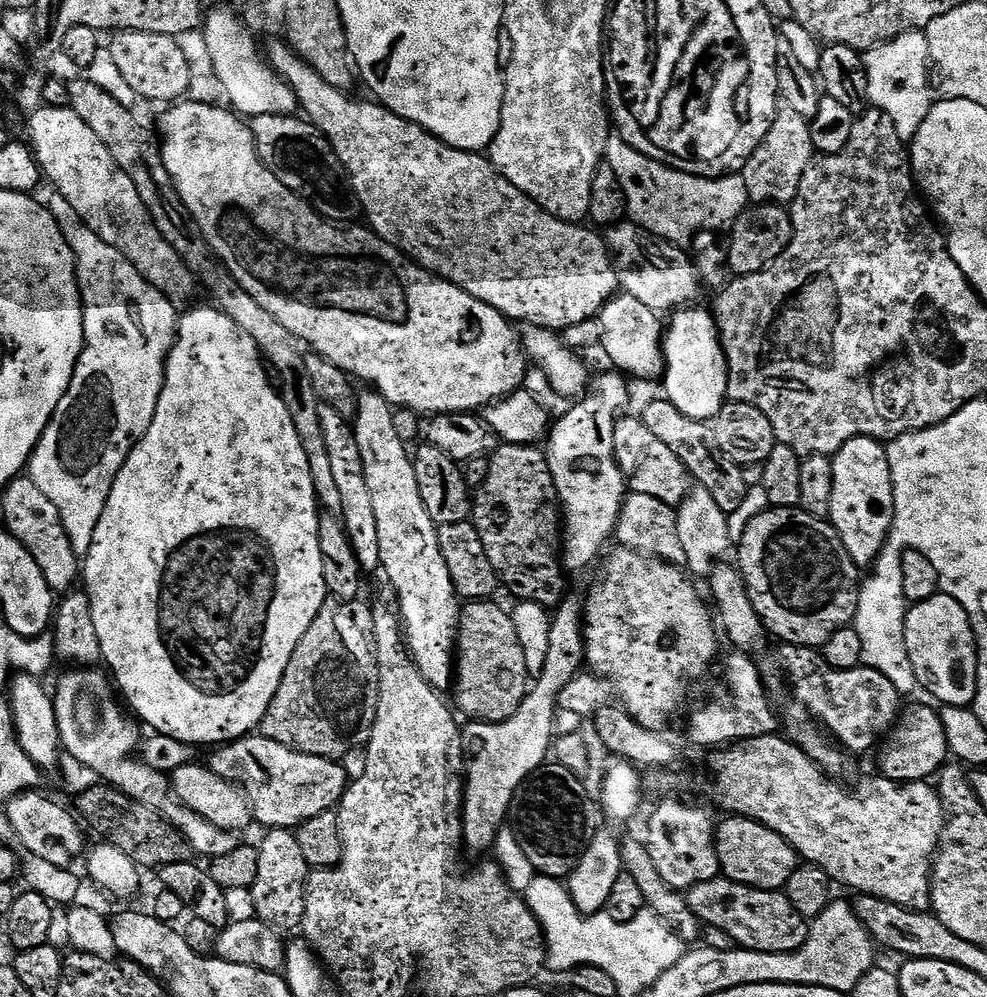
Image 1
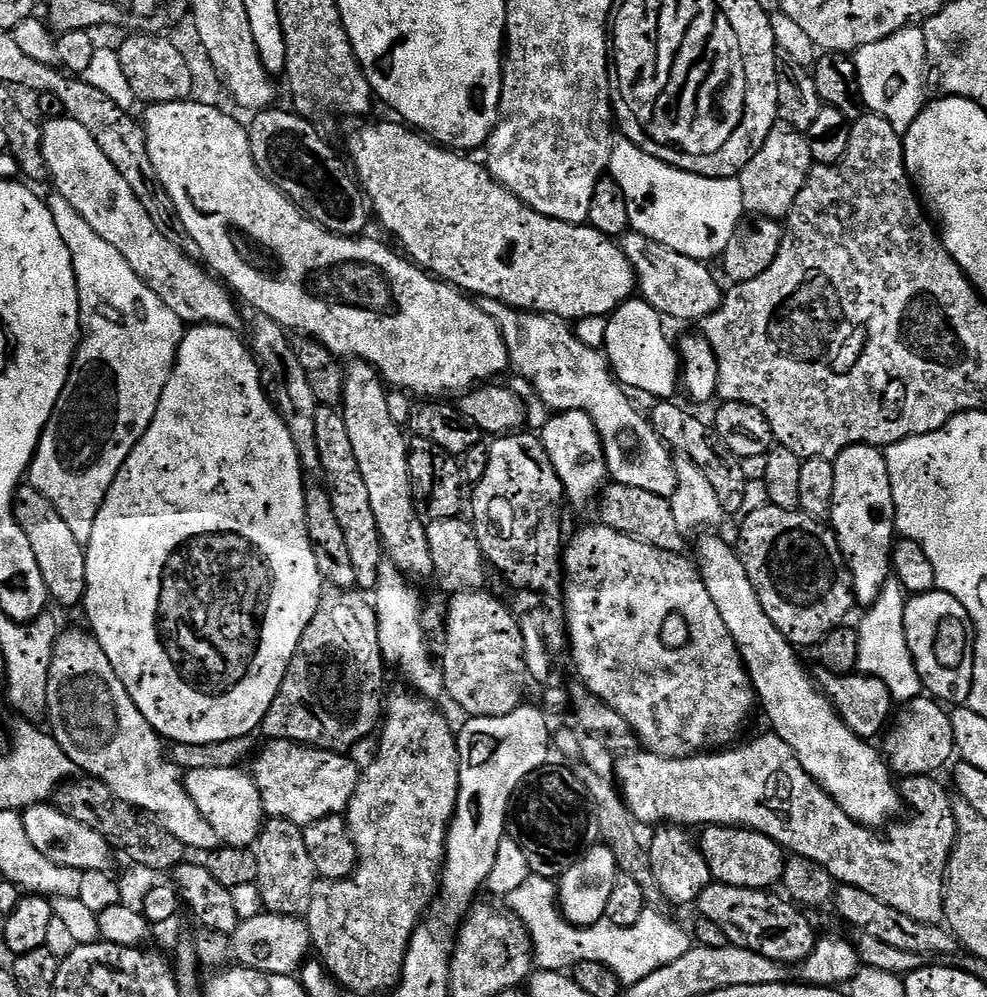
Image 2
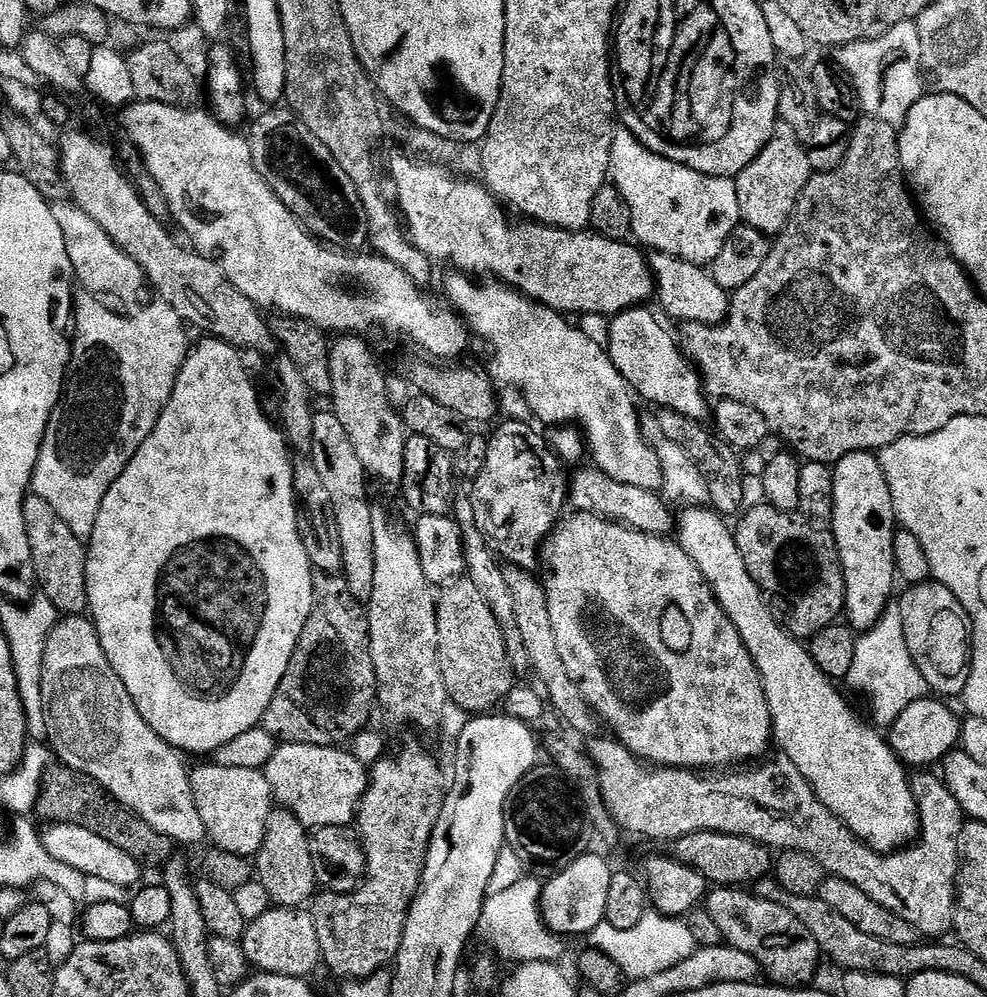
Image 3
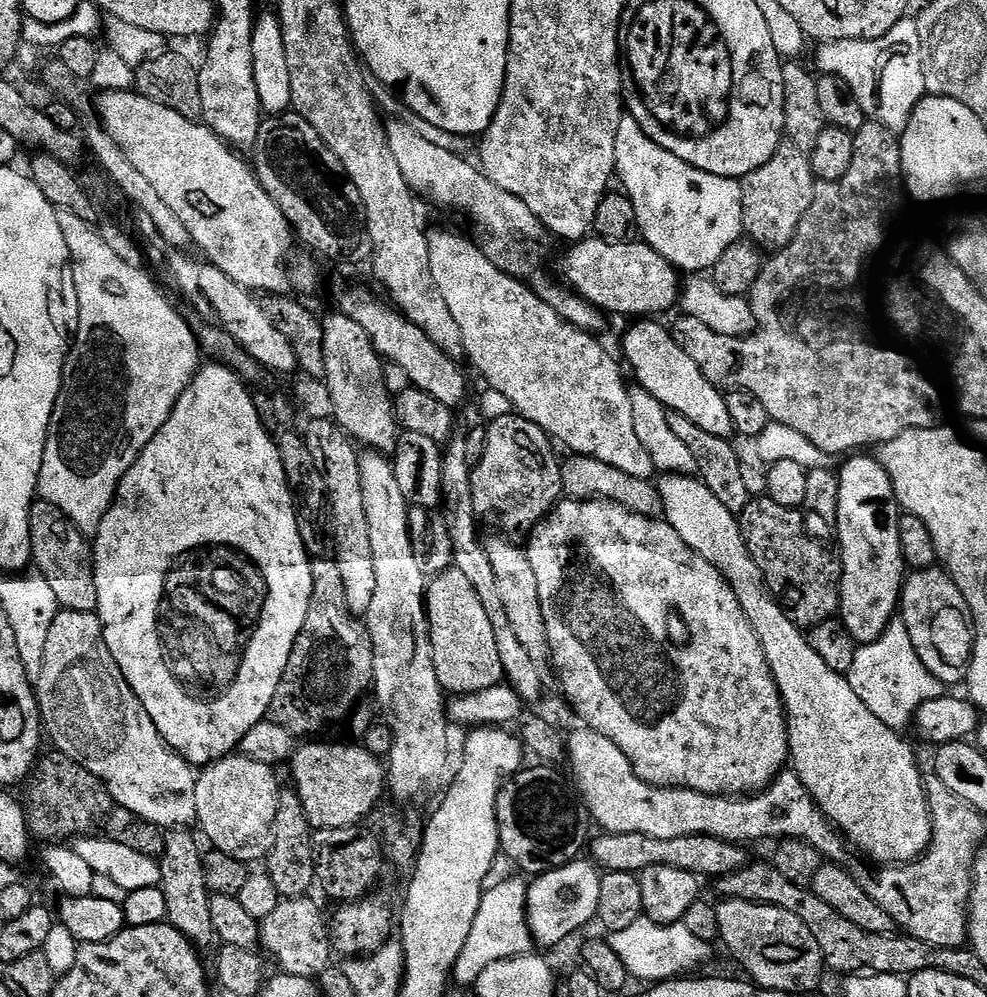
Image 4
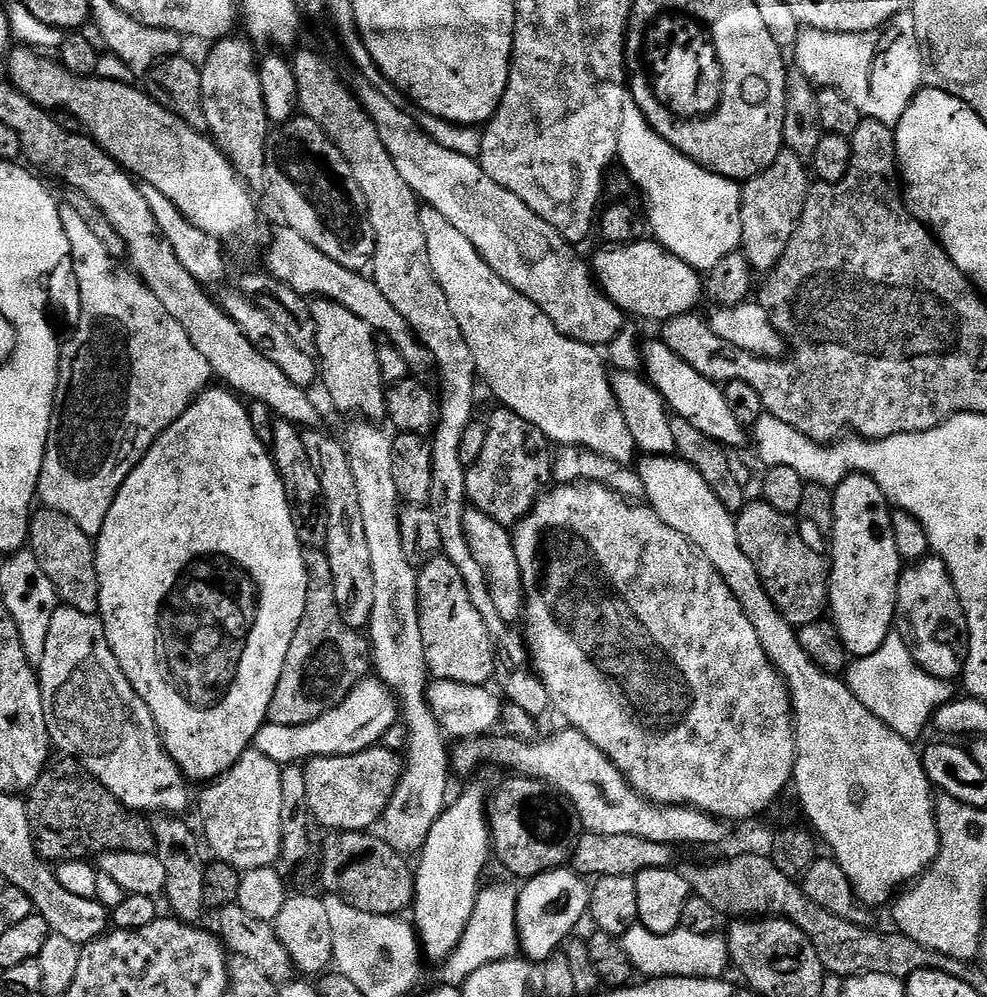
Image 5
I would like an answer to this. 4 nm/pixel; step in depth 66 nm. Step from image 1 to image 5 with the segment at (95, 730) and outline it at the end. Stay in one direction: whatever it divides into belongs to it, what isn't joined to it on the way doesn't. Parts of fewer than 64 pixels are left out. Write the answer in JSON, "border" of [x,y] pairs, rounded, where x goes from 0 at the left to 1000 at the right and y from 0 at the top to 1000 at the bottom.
{"border":[[[68,608],[58,609],[51,620],[45,658],[39,663],[39,681],[49,741],[56,751],[58,749],[69,757],[66,759],[79,763],[87,775],[103,784],[132,811],[144,816],[186,815],[184,813],[193,804],[189,781],[167,752],[147,702],[136,692],[113,650],[109,648],[100,617]]]}

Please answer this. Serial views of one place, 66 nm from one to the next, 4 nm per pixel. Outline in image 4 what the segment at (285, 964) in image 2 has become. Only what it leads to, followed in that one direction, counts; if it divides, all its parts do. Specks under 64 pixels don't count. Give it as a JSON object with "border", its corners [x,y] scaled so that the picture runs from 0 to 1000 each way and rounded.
{"border":[[[312,899],[285,902],[284,908],[278,913],[278,917],[274,917],[270,924],[270,947],[272,943],[272,955],[278,962],[292,963],[291,978],[319,982],[324,979],[326,973],[335,970],[335,936],[331,920],[327,919],[323,909],[314,902],[315,900]]]}

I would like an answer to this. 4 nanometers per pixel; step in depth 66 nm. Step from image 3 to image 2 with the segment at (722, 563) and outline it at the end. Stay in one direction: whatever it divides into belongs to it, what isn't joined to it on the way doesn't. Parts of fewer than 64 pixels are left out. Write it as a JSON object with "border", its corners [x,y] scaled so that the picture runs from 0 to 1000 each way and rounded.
{"border":[[[721,536],[708,539],[709,547],[705,550],[709,557],[709,579],[713,581],[715,592],[719,592],[719,600],[723,600],[723,608],[727,608],[727,616],[732,616],[732,624],[736,624],[736,632],[740,632],[750,650],[750,659],[762,681],[769,709],[774,709],[778,717],[778,726],[782,729],[779,731],[804,752],[809,764],[813,764],[813,772],[817,772],[817,776],[821,776],[821,780],[825,780],[825,784],[829,784],[829,788],[833,788],[865,824],[884,832],[903,827],[913,817],[914,799],[893,751],[867,738],[831,693],[828,683],[819,679],[814,664],[806,659],[807,651],[790,635],[788,628],[776,620],[776,612],[772,612],[772,604],[768,604],[768,596],[747,551],[717,537]]]}

